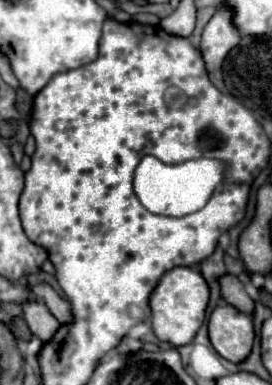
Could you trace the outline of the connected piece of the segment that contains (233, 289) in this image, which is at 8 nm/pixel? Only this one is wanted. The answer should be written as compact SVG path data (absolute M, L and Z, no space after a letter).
M223 276L221 280L221 294L223 294L223 298L231 304L231 306L235 306L237 310L241 310L241 312L245 312L245 314L253 314L253 310L255 310L255 302L253 302L253 298L245 292L245 288L243 288L243 284L239 282L239 278L237 276Z

